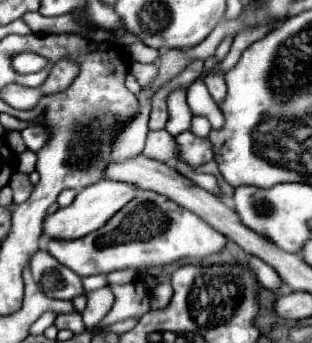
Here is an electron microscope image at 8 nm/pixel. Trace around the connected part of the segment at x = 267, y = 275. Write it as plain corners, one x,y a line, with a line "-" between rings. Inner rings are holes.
248,255
248,267
252,269
252,273
256,275
256,279
258,279
258,283
262,285
262,287
266,287
266,289
270,289
270,291
274,291
274,293
282,293
282,289
284,289
284,285
280,283
280,277
278,277
278,273
274,273
272,269
270,269
270,265
266,265
266,263
262,263
258,257
254,257
254,255

